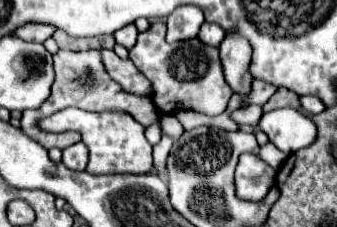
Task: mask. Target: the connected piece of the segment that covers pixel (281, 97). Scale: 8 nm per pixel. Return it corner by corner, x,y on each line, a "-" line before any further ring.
277,88
277,92
263,106
263,112
271,112
277,108
289,108
289,106
299,106
299,94
295,94
293,90
287,90
287,88

